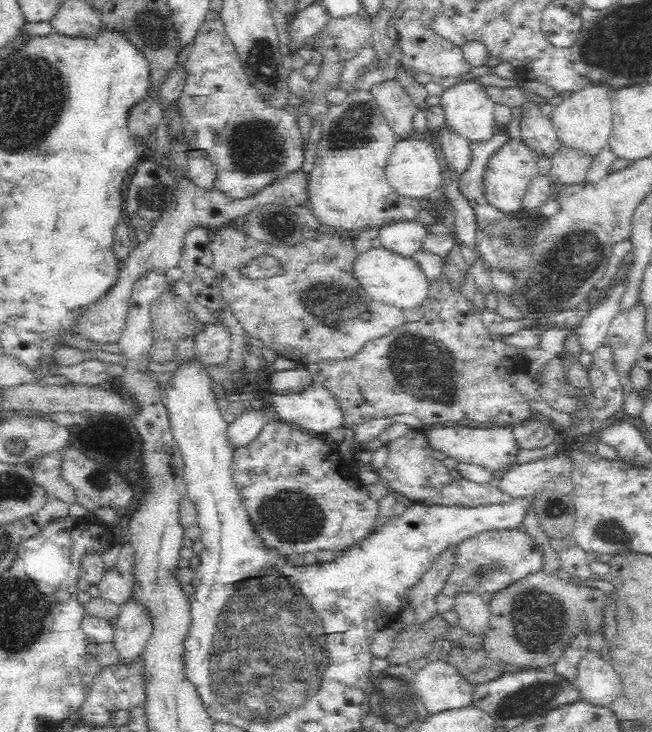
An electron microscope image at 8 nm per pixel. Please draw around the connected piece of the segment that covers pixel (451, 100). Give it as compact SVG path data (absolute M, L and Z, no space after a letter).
M463 82L447 88L441 95L439 104L444 115L446 131L456 134L461 140L474 144L474 142L490 142L497 134L494 121L494 103L478 88L476 82Z

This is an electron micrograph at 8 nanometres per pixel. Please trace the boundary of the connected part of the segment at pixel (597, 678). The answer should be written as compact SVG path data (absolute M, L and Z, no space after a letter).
M590 650L580 658L571 681L578 687L582 701L598 706L608 706L623 689L619 674L600 651Z

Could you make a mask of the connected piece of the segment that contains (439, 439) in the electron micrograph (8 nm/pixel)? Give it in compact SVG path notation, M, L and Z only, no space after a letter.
M510 425L486 428L437 426L424 428L422 431L434 451L440 450L447 457L455 458L458 462L482 466L492 473L497 470L508 470L516 465L514 462L521 448Z

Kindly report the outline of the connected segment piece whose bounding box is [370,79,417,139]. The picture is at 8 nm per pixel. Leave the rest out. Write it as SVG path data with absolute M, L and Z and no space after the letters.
M395 79L374 84L370 91L396 137L408 139L417 108L405 86Z

